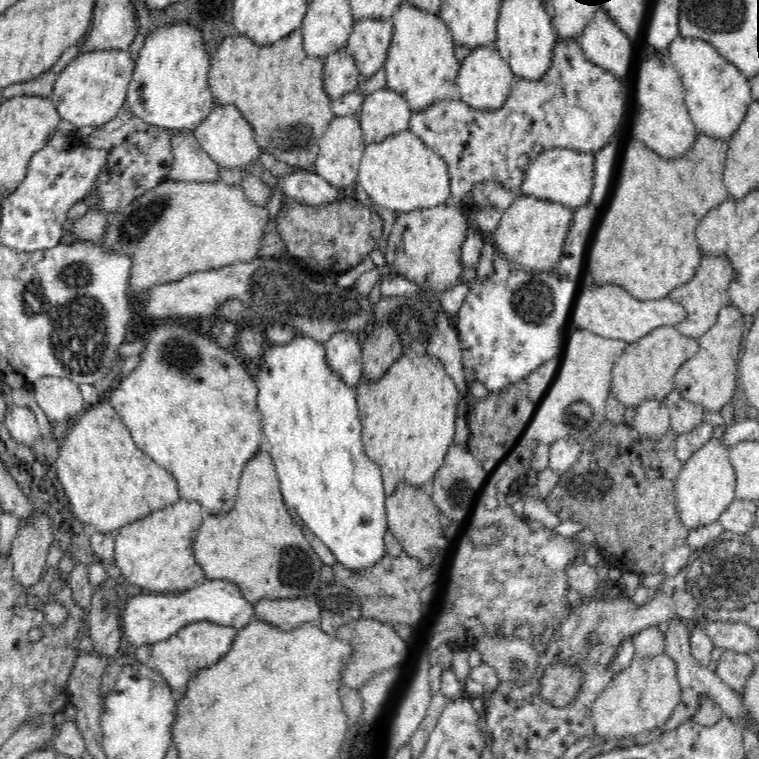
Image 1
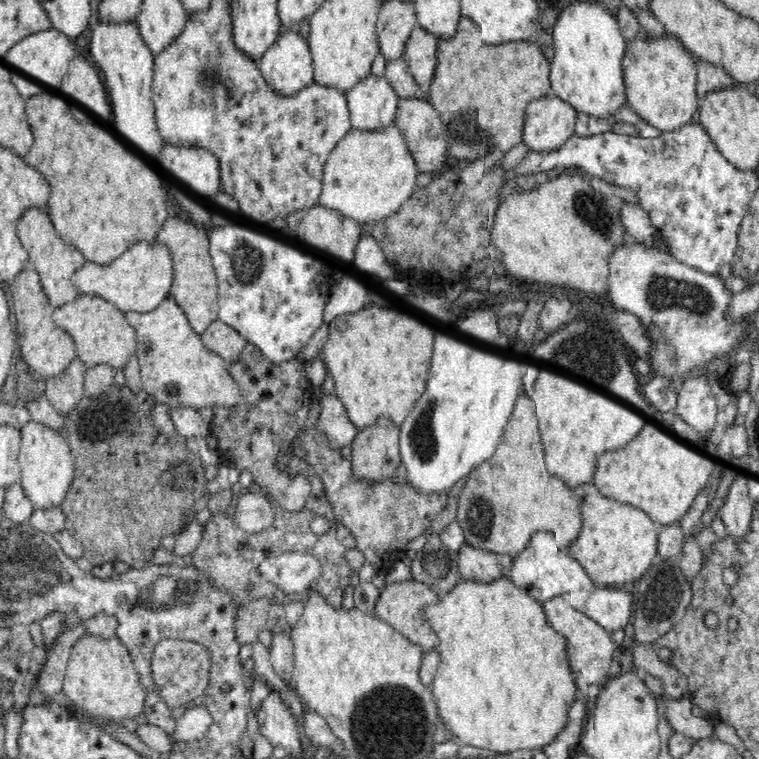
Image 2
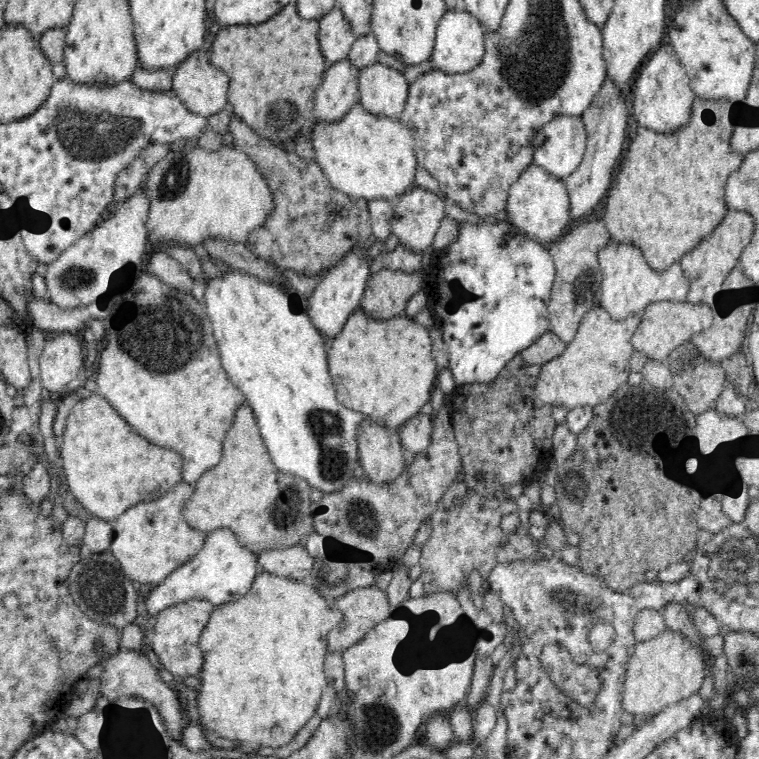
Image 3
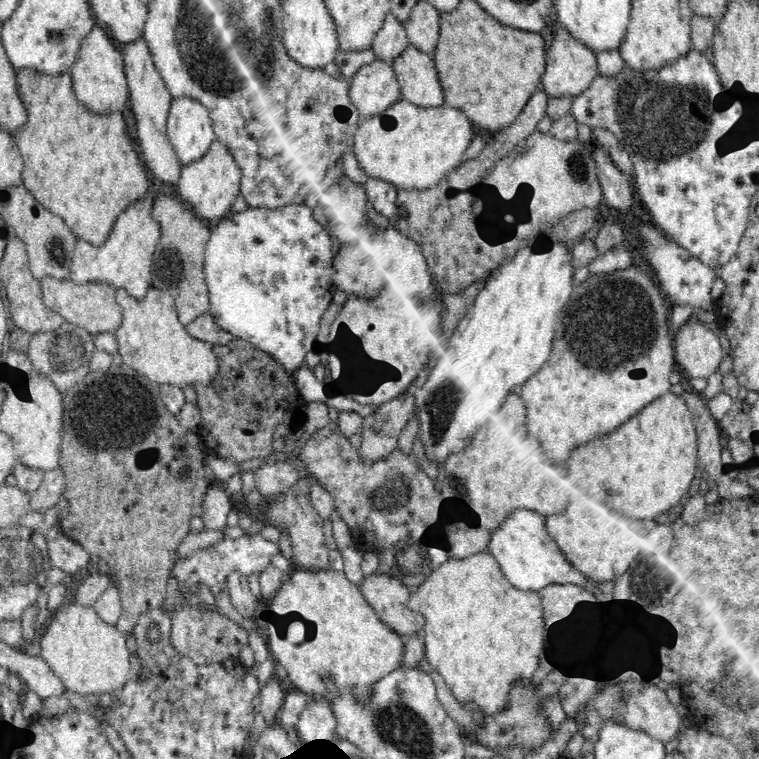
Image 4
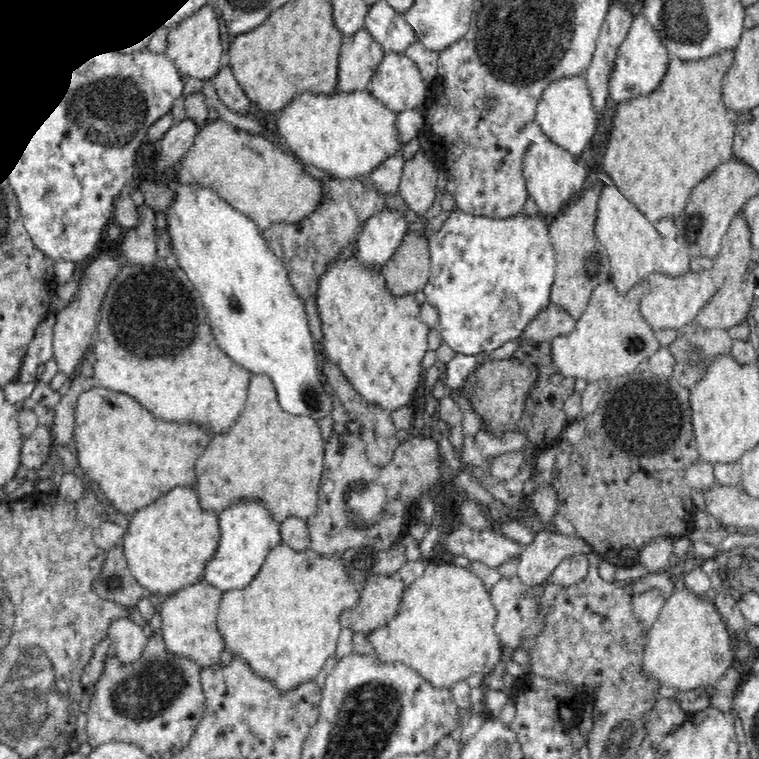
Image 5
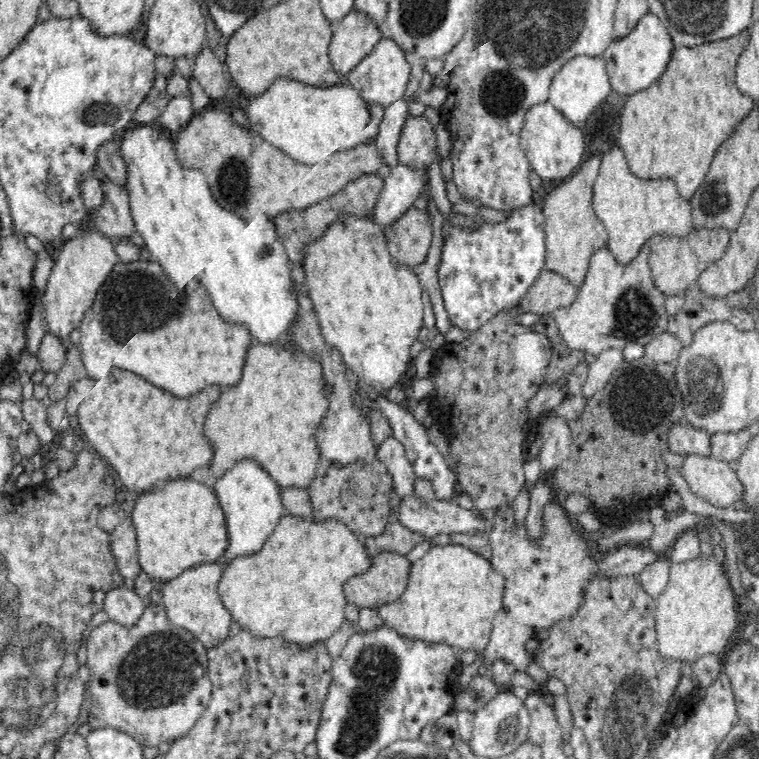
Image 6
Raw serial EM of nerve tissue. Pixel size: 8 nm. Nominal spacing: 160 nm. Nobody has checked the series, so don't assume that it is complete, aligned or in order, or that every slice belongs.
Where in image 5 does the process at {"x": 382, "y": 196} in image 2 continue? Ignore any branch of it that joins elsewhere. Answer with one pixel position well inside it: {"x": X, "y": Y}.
{"x": 347, "y": 136}

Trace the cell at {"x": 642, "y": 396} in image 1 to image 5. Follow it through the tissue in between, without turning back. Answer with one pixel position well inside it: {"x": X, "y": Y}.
{"x": 671, "y": 301}

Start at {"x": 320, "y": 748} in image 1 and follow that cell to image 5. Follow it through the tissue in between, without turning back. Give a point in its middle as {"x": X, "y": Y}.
{"x": 287, "y": 623}

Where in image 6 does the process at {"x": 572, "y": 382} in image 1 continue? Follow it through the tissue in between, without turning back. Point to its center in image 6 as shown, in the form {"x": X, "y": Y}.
{"x": 617, "y": 305}

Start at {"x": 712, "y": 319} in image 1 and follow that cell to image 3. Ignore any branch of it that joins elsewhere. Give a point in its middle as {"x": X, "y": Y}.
{"x": 707, "y": 266}

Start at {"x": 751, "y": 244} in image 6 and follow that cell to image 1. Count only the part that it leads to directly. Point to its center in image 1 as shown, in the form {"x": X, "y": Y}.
{"x": 708, "y": 379}

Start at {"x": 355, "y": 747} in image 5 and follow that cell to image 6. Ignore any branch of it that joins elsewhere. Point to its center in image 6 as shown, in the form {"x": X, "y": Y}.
{"x": 384, "y": 688}

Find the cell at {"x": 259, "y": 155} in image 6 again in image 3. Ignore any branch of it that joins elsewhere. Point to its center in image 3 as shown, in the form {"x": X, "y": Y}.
{"x": 194, "y": 194}

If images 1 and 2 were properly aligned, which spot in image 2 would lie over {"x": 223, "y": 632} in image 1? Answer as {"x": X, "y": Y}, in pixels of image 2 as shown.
{"x": 548, "y": 611}

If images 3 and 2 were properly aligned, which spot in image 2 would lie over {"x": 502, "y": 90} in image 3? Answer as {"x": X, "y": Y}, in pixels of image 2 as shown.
{"x": 247, "y": 95}

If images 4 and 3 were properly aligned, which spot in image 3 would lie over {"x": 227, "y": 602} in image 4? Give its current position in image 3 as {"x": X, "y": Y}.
{"x": 527, "y": 607}

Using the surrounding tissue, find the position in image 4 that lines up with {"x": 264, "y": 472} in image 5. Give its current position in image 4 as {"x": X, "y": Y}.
{"x": 496, "y": 461}

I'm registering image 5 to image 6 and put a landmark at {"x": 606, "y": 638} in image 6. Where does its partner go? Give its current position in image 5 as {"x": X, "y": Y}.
{"x": 604, "y": 651}

